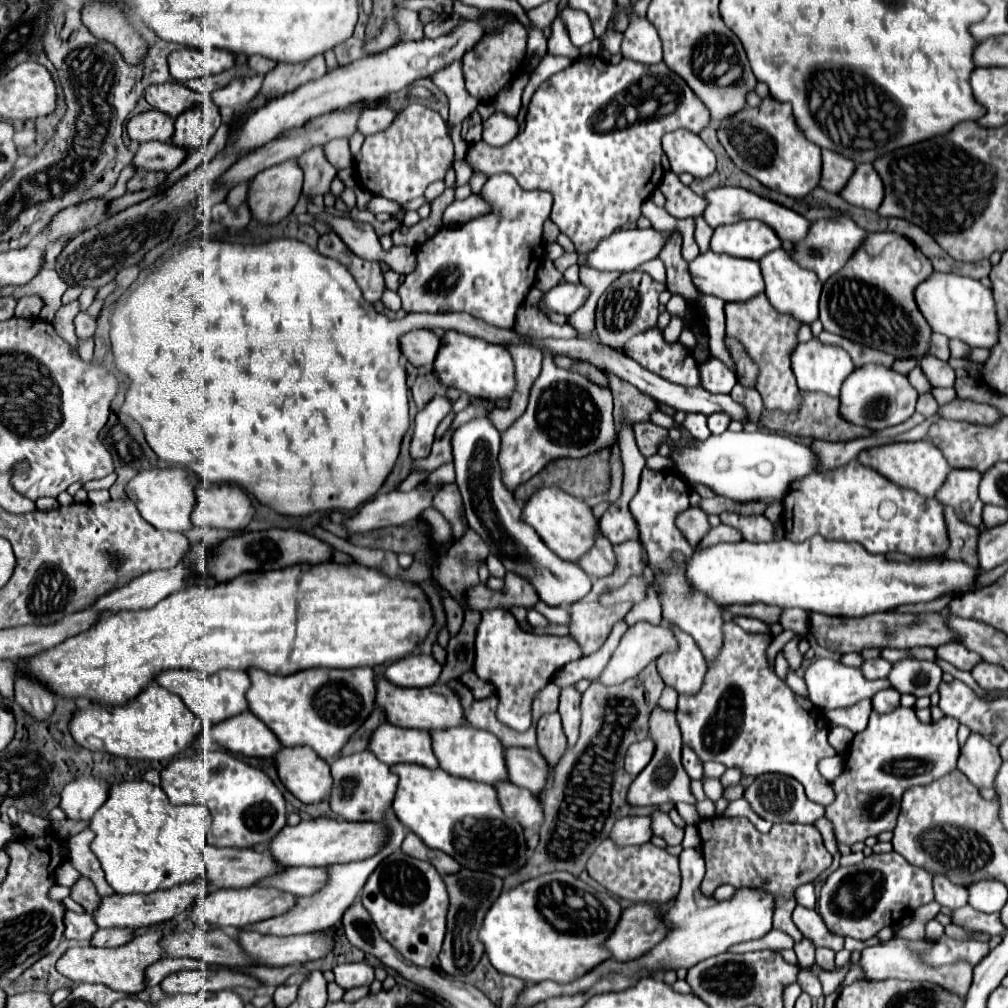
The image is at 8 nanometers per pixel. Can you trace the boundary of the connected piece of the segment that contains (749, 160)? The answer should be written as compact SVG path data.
M765 98L761 106L745 108L743 112L721 122L717 136L731 160L743 172L751 174L771 190L799 198L807 196L819 186L819 176L823 172L821 148L803 136L803 130L797 126L797 120L791 112L791 104Z

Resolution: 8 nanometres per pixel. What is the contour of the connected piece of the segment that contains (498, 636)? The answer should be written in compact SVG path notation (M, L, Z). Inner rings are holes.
M503 608L481 612L473 670L479 678L497 688L497 718L517 732L525 732L531 726L531 700L535 698L535 692L539 692L559 668L581 656L581 648L571 636L537 636L533 632L525 632L519 628L513 614Z

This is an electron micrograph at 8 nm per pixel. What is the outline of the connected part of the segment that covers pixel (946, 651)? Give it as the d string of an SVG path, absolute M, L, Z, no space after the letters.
M955 642L939 646L937 648L937 656L947 660L947 662L951 662L951 664L955 664L957 668L963 668L963 670L971 670L981 660L981 656L977 656L975 652L967 650L961 644L955 644Z

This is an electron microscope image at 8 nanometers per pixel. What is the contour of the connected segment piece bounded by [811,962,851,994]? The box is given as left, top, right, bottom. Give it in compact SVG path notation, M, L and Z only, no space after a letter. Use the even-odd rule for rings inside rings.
M847 962L847 964L841 966L841 968L835 968L835 970L823 970L823 968L819 968L817 964L813 964L813 966L811 966L811 972L813 972L813 974L819 978L819 982L823 984L823 992L825 992L825 994L831 994L831 992L835 992L837 986L843 982L843 978L847 976L849 968L851 968L851 962Z

